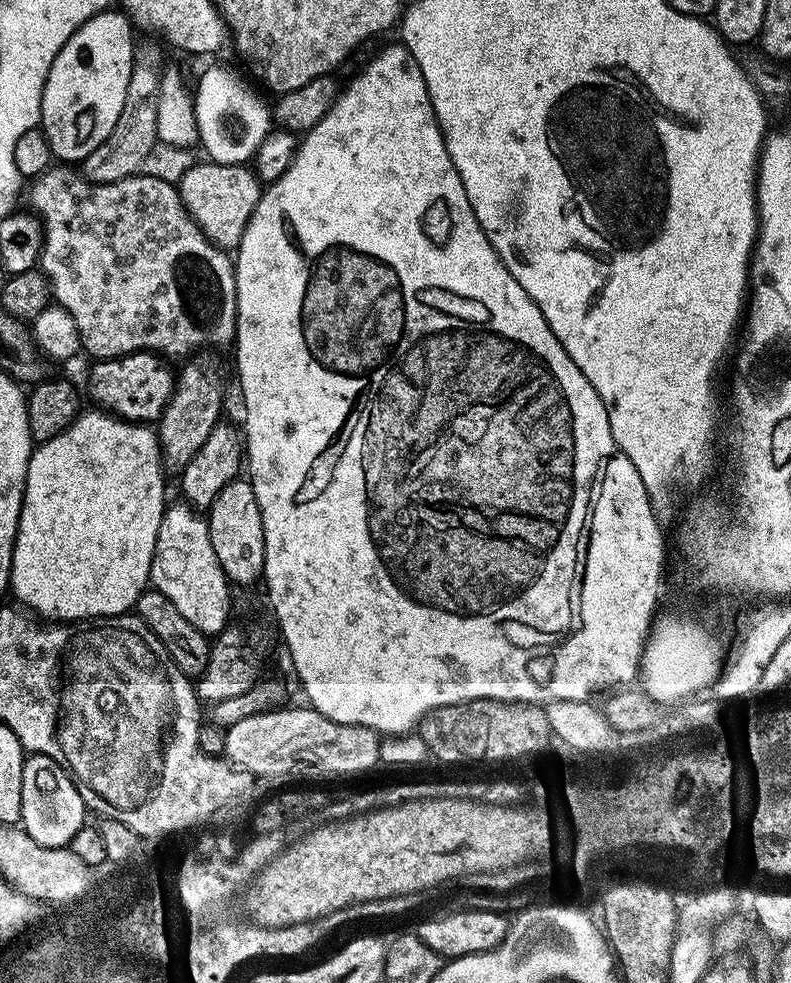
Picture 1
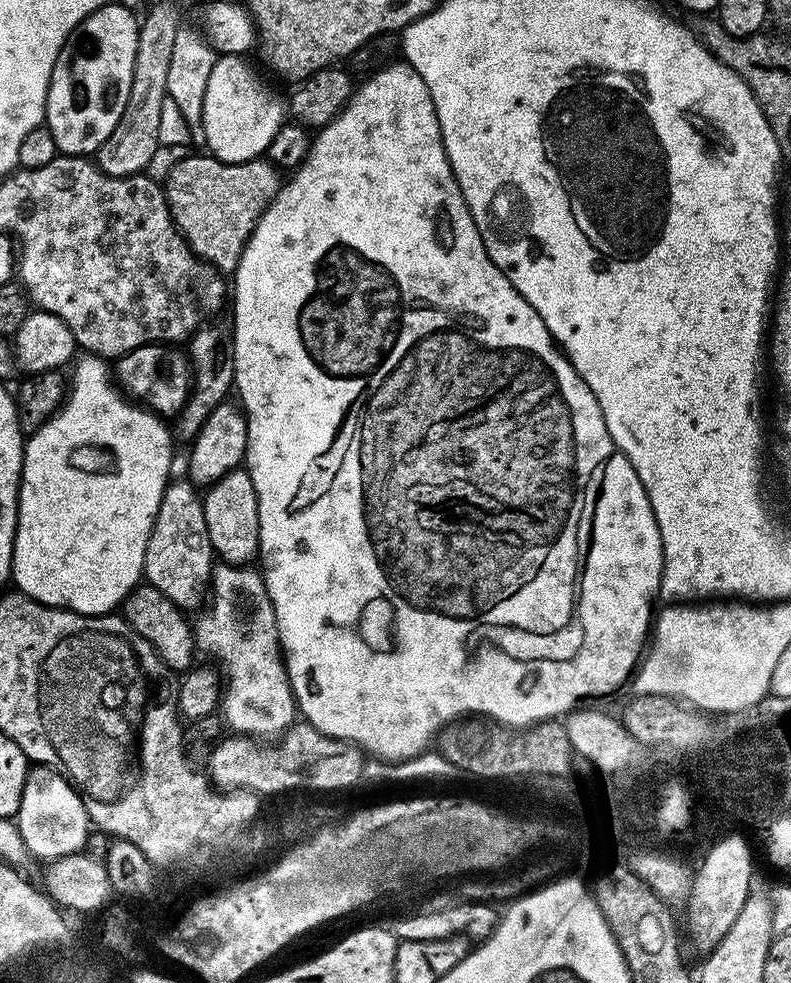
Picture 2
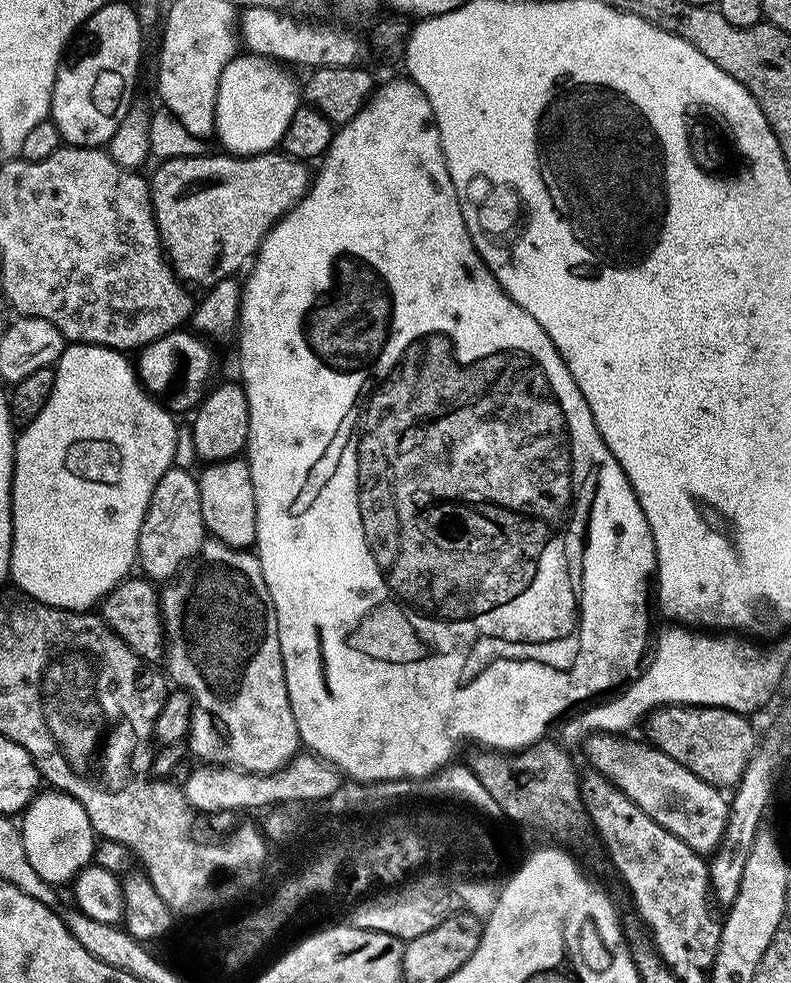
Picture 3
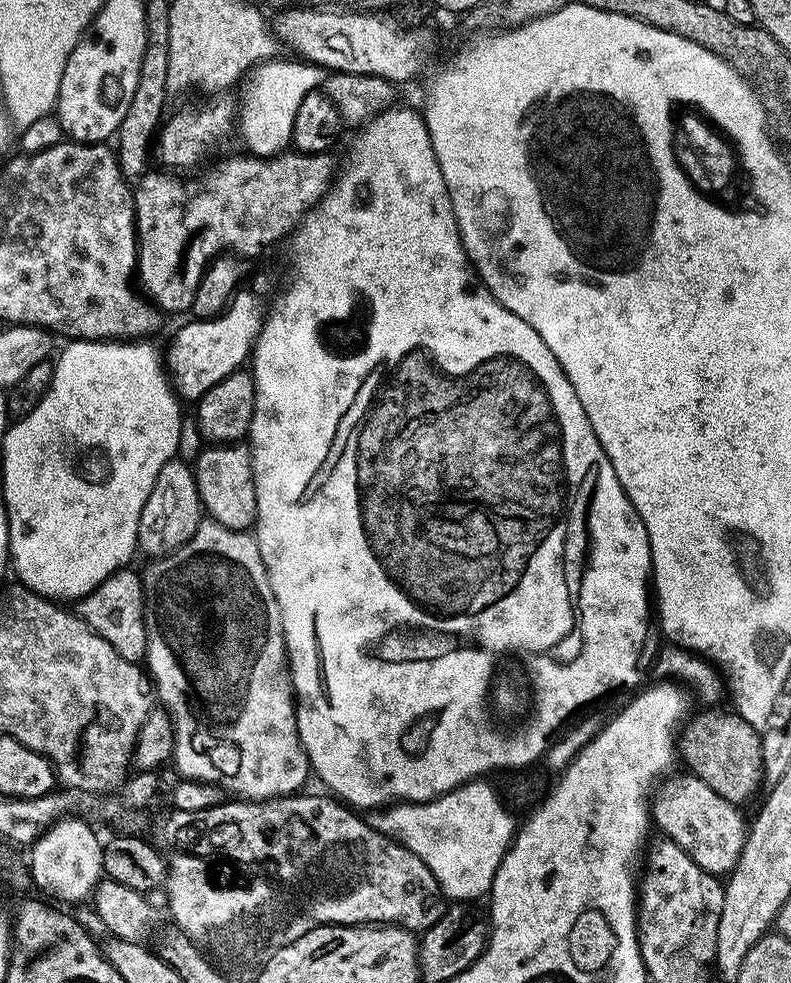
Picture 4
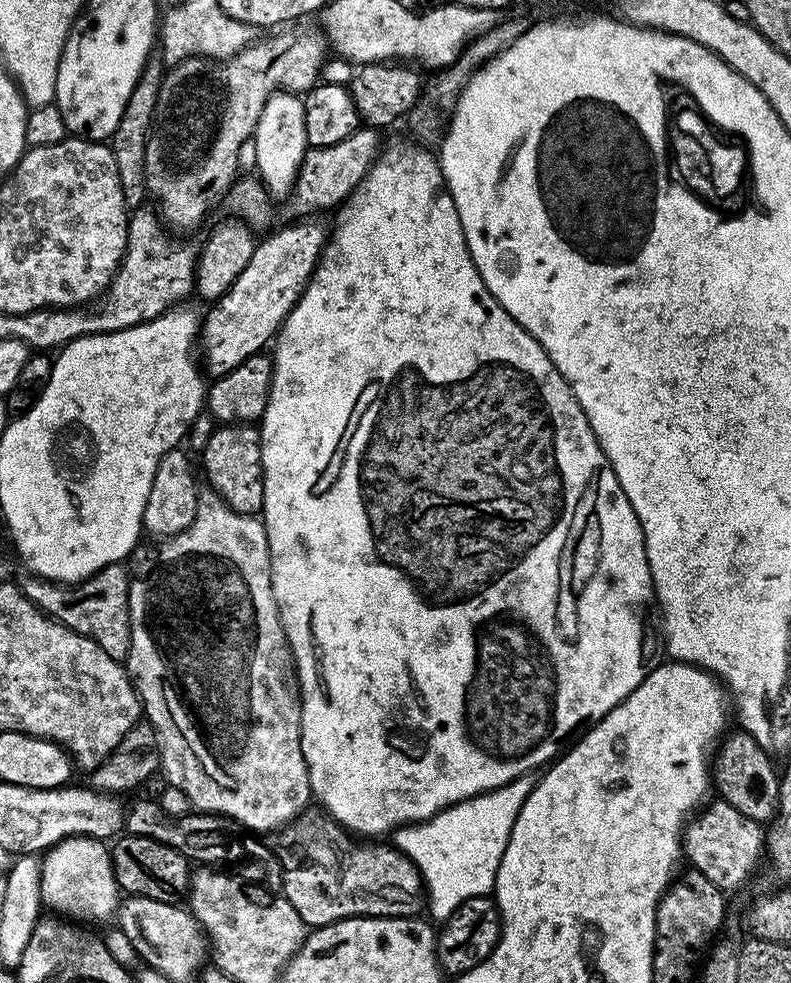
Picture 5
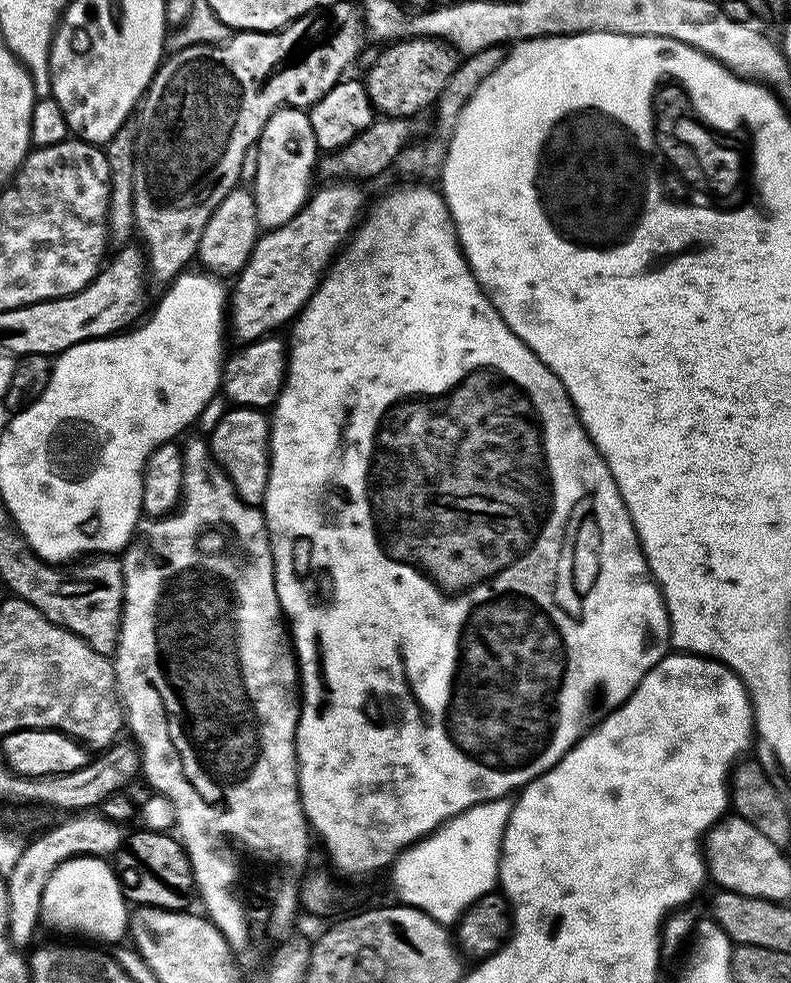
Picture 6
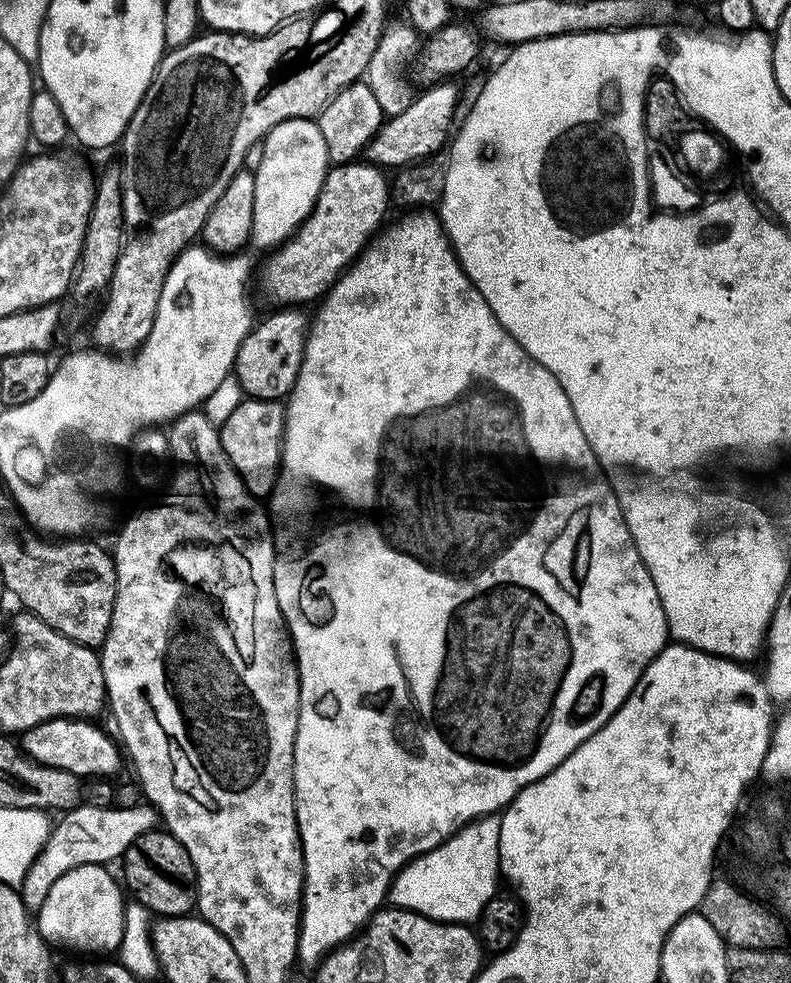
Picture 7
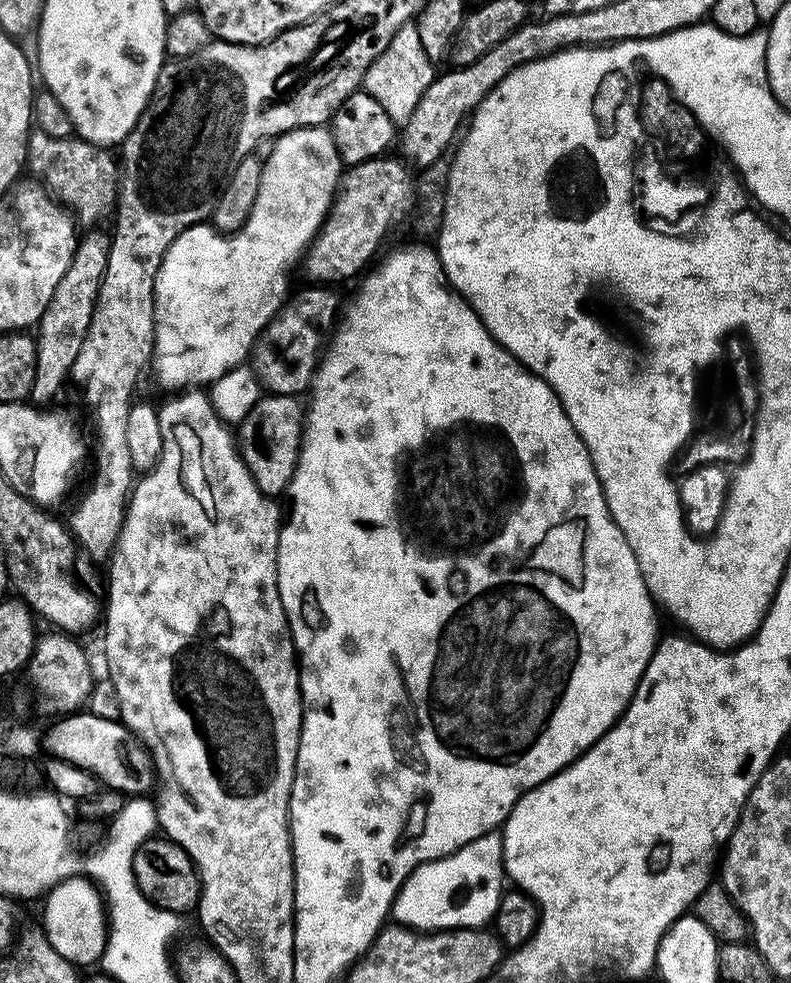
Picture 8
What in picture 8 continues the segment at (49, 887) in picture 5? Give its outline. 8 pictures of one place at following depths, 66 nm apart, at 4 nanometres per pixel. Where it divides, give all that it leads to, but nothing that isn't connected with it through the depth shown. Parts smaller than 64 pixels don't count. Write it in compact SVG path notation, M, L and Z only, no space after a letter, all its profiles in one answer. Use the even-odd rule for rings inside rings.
M83 875L70 876L60 884L54 885L43 897L42 903L42 927L50 946L58 950L60 960L77 966L95 965L108 941L106 906L102 901L100 889Z

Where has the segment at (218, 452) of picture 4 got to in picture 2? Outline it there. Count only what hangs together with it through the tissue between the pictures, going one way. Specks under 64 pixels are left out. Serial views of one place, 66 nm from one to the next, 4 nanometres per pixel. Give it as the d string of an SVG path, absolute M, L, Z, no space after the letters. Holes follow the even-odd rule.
M246 470L226 474L218 482L207 485L202 499L206 530L209 531L215 555L225 564L251 565L260 551L260 523L258 522L258 498L250 474Z

